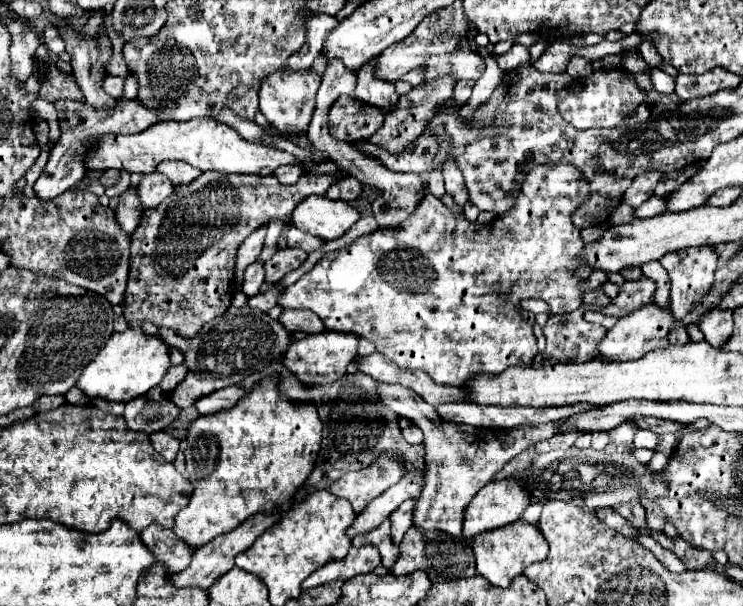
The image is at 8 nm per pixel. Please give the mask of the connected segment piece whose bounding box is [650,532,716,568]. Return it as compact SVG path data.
M650 532L650 534L652 534L654 540L658 540L662 544L662 548L676 554L684 562L686 568L710 568L710 566L716 564L714 558L712 558L712 552L696 550L690 544L686 544L684 540L670 540L662 532Z

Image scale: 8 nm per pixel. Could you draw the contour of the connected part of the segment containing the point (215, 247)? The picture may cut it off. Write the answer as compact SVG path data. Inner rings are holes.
M338 170L336 174L304 174L294 186L282 186L274 174L270 176L240 176L240 174L218 174L218 172L202 172L194 182L186 186L174 188L168 204L182 204L182 222L160 216L158 210L144 210L142 222L138 230L134 230L132 246L130 246L130 278L124 298L124 318L128 328L136 330L144 322L152 322L158 328L170 328L182 338L194 338L200 328L222 316L232 300L232 278L234 278L234 262L240 244L258 228L268 226L272 220L282 220L284 226L290 226L292 210L302 198L312 194L326 194L332 182L348 176L346 170Z

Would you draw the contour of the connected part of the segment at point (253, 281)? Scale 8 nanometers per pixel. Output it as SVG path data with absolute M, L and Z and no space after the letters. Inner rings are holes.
M254 262L246 268L246 276L244 276L244 286L242 286L242 292L246 296L254 296L260 292L264 284L264 264L262 262Z

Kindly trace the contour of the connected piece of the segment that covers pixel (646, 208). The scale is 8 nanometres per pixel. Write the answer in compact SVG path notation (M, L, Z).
M652 196L636 210L636 218L652 218L652 216L664 214L664 212L666 212L666 196L660 196L660 198Z

